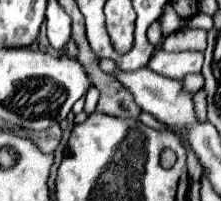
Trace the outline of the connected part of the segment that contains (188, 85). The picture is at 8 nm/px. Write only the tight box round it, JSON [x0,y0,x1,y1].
[183,73,203,93]

